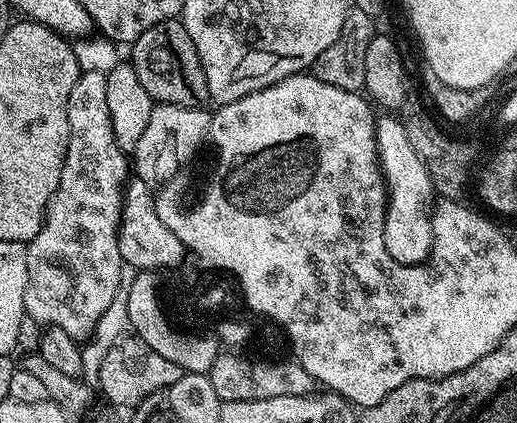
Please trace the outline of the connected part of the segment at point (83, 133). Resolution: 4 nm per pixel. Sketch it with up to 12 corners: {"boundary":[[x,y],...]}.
{"boundary":[[79,73],[69,146],[26,245],[26,315],[90,337],[121,291],[128,153],[107,74]]}

